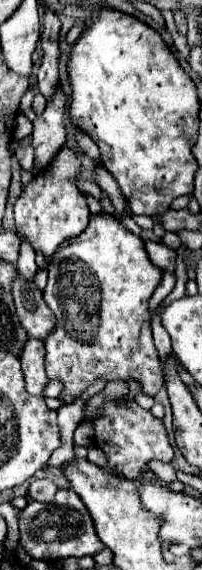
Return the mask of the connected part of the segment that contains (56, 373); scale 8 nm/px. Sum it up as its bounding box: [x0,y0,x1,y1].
[44,214,164,402]

